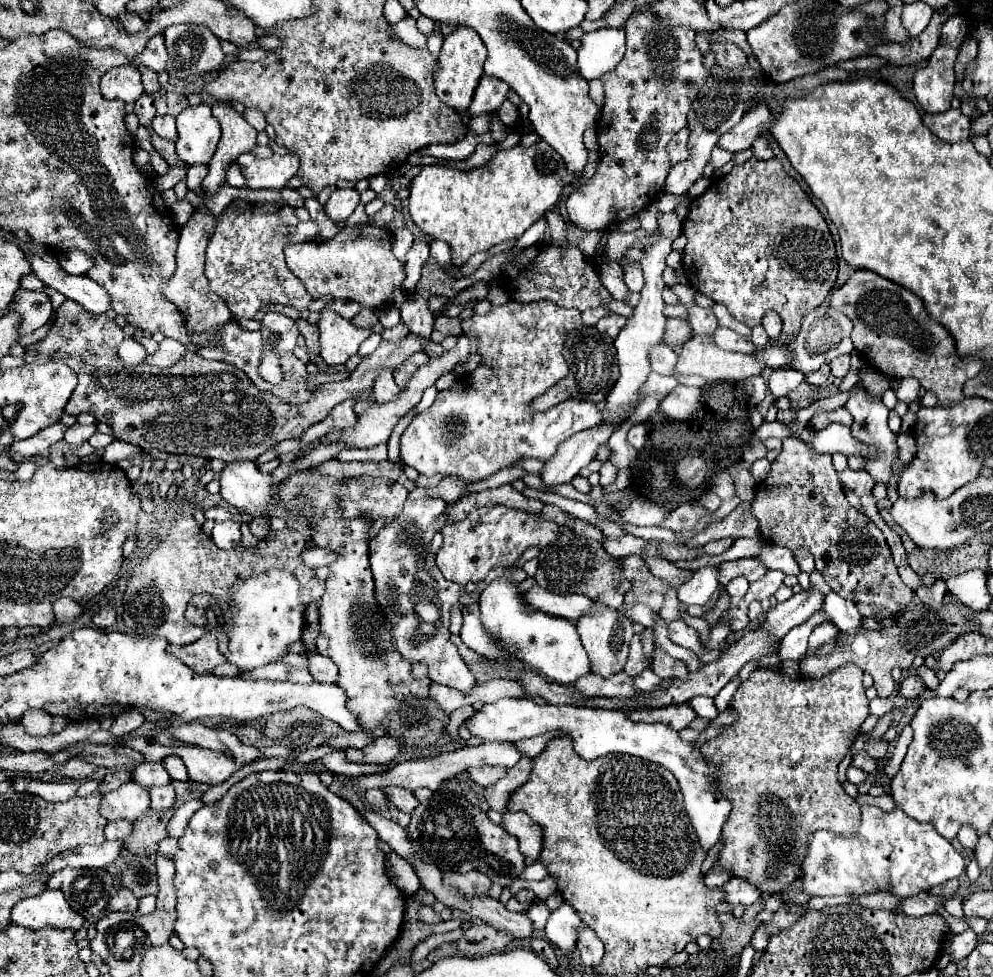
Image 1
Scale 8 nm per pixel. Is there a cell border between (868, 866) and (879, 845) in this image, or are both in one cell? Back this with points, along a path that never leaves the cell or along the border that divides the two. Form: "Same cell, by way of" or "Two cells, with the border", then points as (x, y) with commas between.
Same cell, by way of (877, 858)

